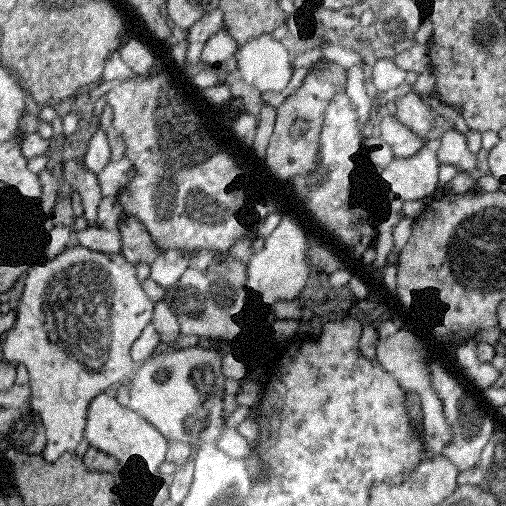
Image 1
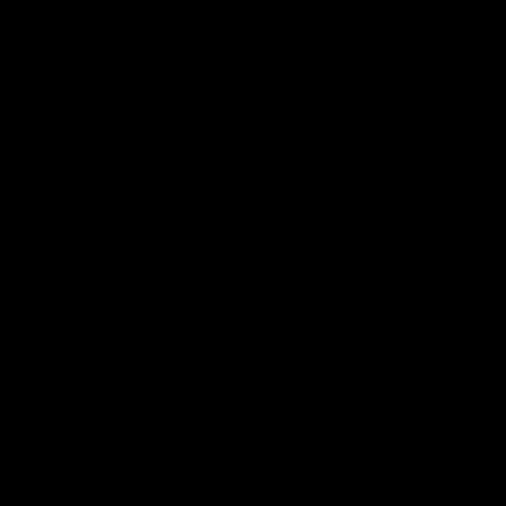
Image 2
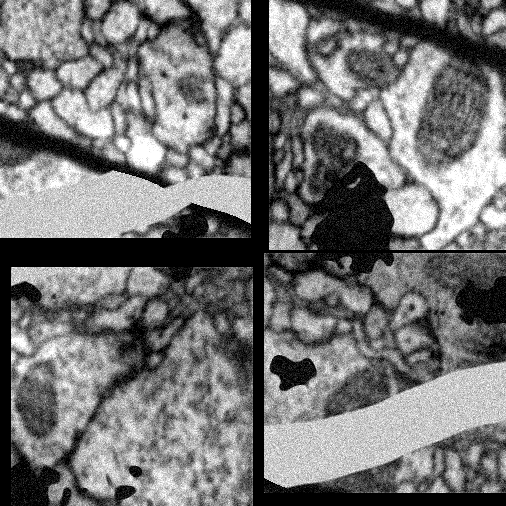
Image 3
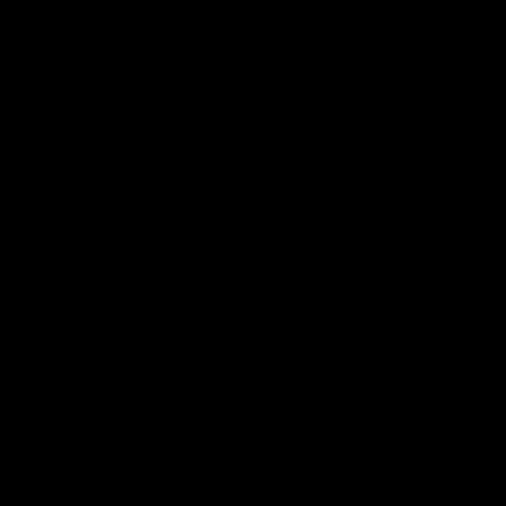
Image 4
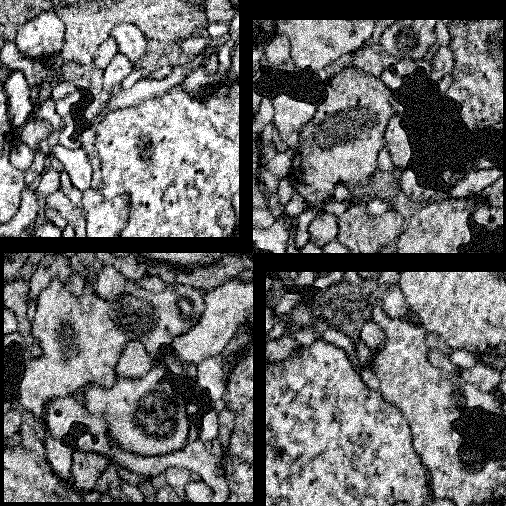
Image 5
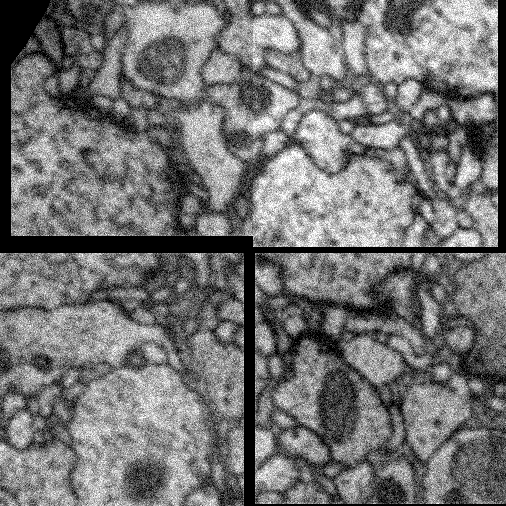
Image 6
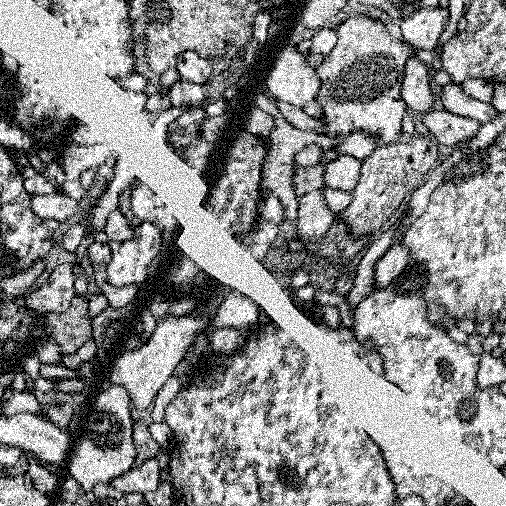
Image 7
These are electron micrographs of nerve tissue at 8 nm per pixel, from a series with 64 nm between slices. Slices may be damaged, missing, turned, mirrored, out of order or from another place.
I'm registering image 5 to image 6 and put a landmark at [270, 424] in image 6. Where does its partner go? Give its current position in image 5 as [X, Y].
[397, 179]

